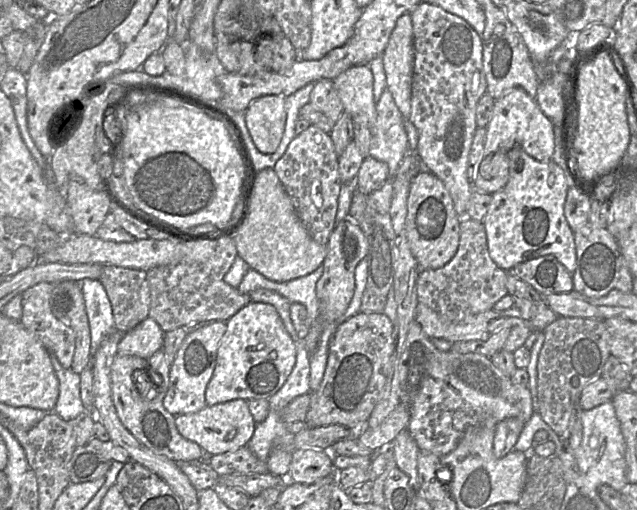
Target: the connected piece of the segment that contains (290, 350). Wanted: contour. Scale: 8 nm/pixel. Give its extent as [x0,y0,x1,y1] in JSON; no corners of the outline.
[206,302,296,405]

